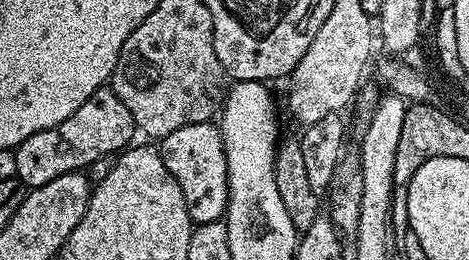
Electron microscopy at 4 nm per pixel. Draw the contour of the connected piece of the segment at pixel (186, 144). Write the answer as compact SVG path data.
M213 121L176 128L176 132L161 139L160 153L164 168L172 172L176 184L180 184L180 192L184 192L191 223L219 221L228 204L228 160L224 156L221 129Z

